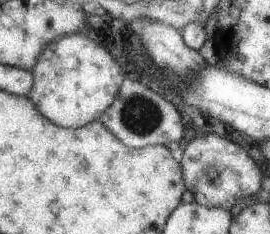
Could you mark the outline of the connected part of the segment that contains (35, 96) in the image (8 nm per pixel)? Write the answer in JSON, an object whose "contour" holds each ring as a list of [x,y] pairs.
{"contour":[[[64,34],[58,40],[50,40],[36,56],[30,76],[32,86],[26,94],[30,104],[52,124],[66,128],[78,128],[98,120],[124,81],[120,66],[102,46],[88,40],[88,34]]]}

